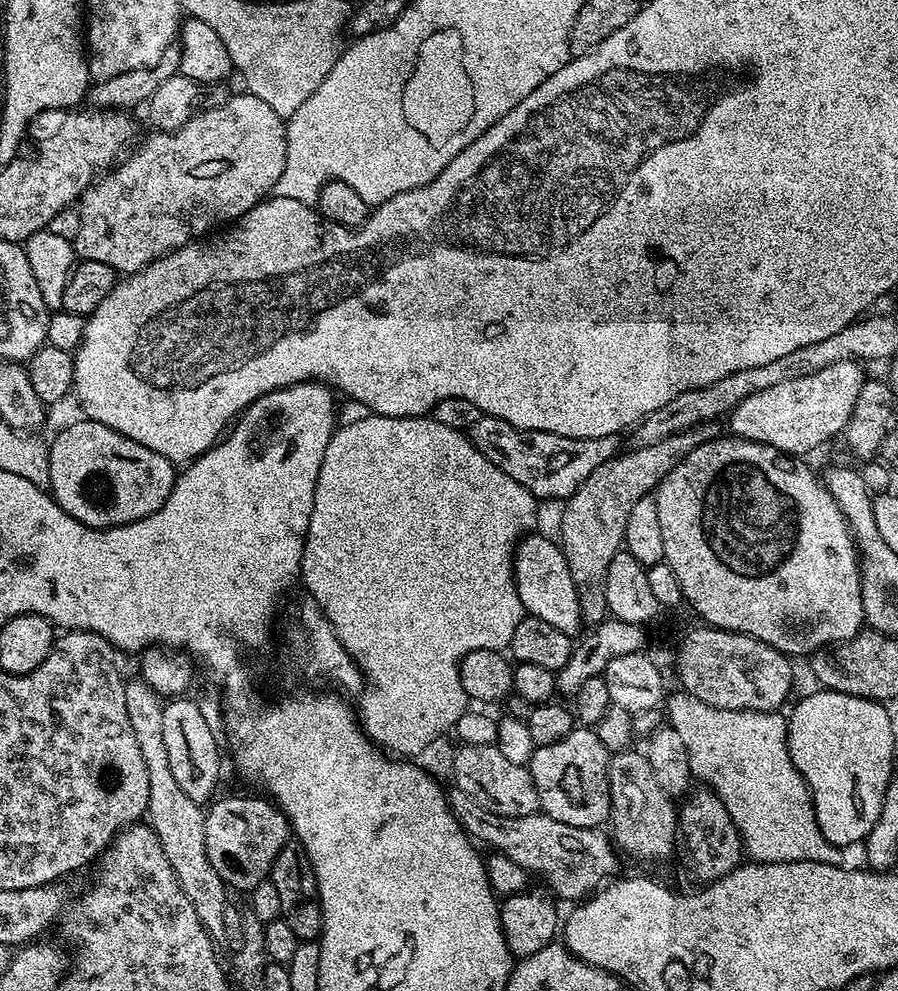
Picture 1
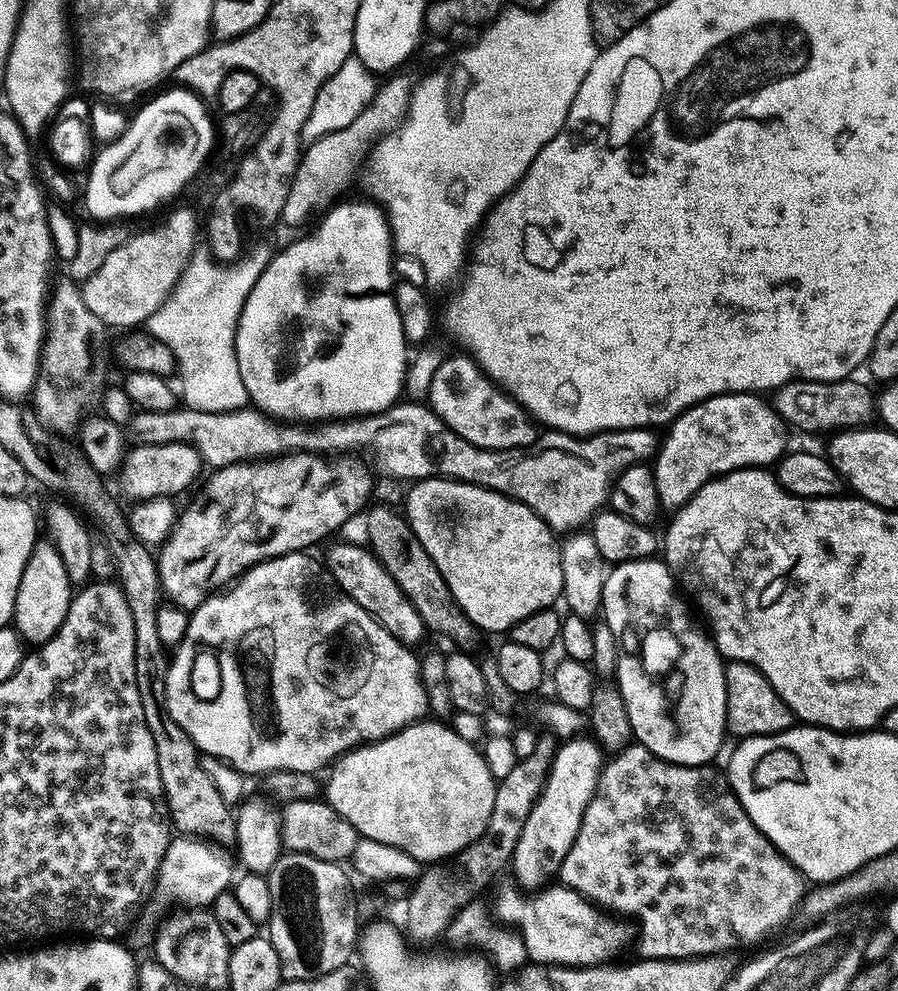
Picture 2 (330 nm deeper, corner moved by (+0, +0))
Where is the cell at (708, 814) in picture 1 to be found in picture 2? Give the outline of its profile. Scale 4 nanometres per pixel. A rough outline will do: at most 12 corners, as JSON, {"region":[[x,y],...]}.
{"region":[[635,742],[558,880],[646,960],[778,931],[804,875],[727,775]]}

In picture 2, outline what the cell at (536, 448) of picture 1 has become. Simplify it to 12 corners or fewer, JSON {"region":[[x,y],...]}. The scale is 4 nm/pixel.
{"region":[[298,452],[215,469],[159,547],[194,610],[365,511],[356,464]]}

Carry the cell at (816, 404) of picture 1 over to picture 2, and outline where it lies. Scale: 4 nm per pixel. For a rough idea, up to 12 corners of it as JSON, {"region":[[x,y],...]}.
{"region":[[723,392],[667,425],[661,509],[764,468],[790,429],[763,395]]}

